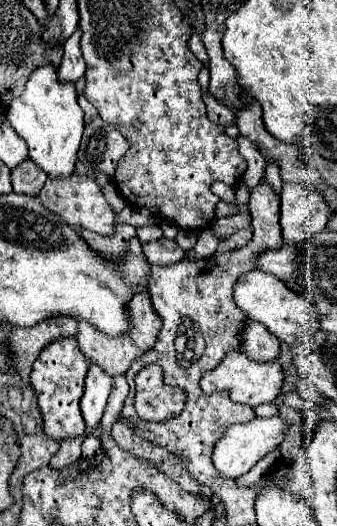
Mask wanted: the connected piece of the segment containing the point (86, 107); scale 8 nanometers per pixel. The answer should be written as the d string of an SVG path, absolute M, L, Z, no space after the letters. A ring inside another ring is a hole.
M80 94L80 96L78 96L78 104L80 104L80 108L84 110L84 118L86 118L86 122L92 122L92 120L98 116L96 106L92 106L84 94Z

